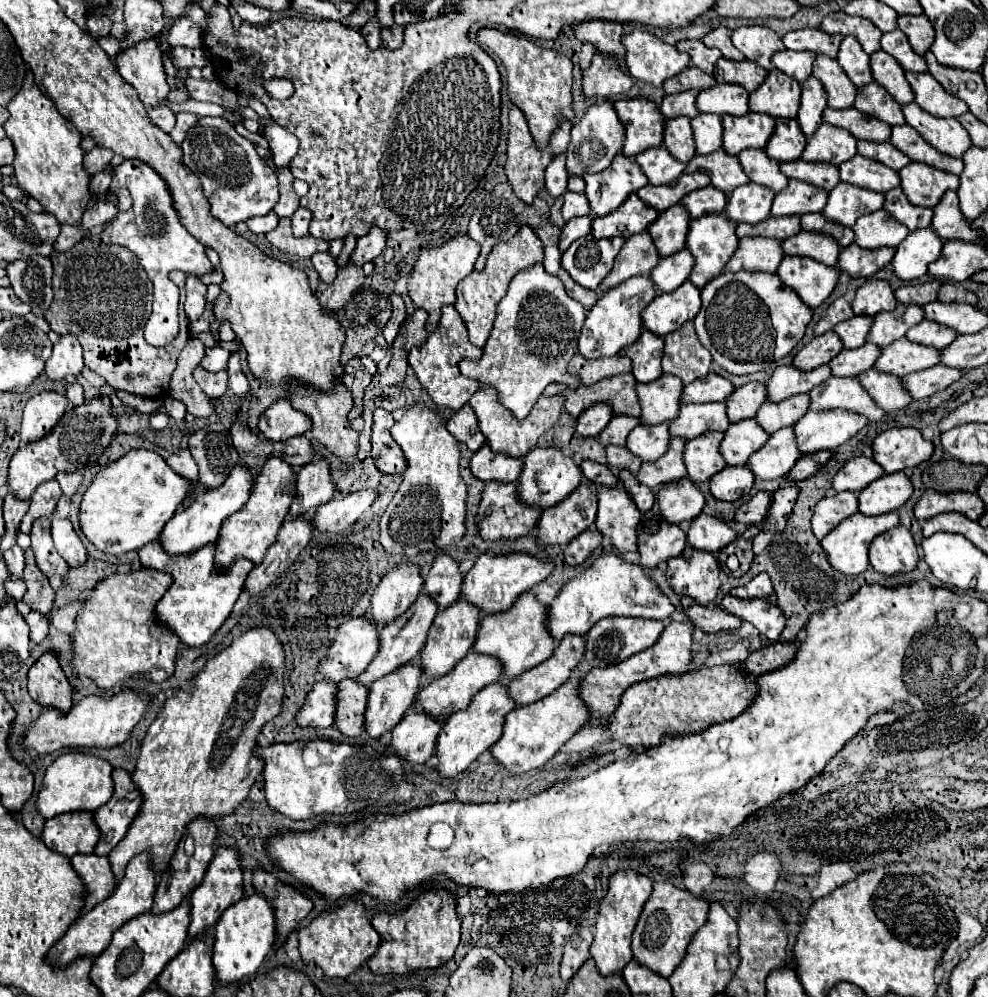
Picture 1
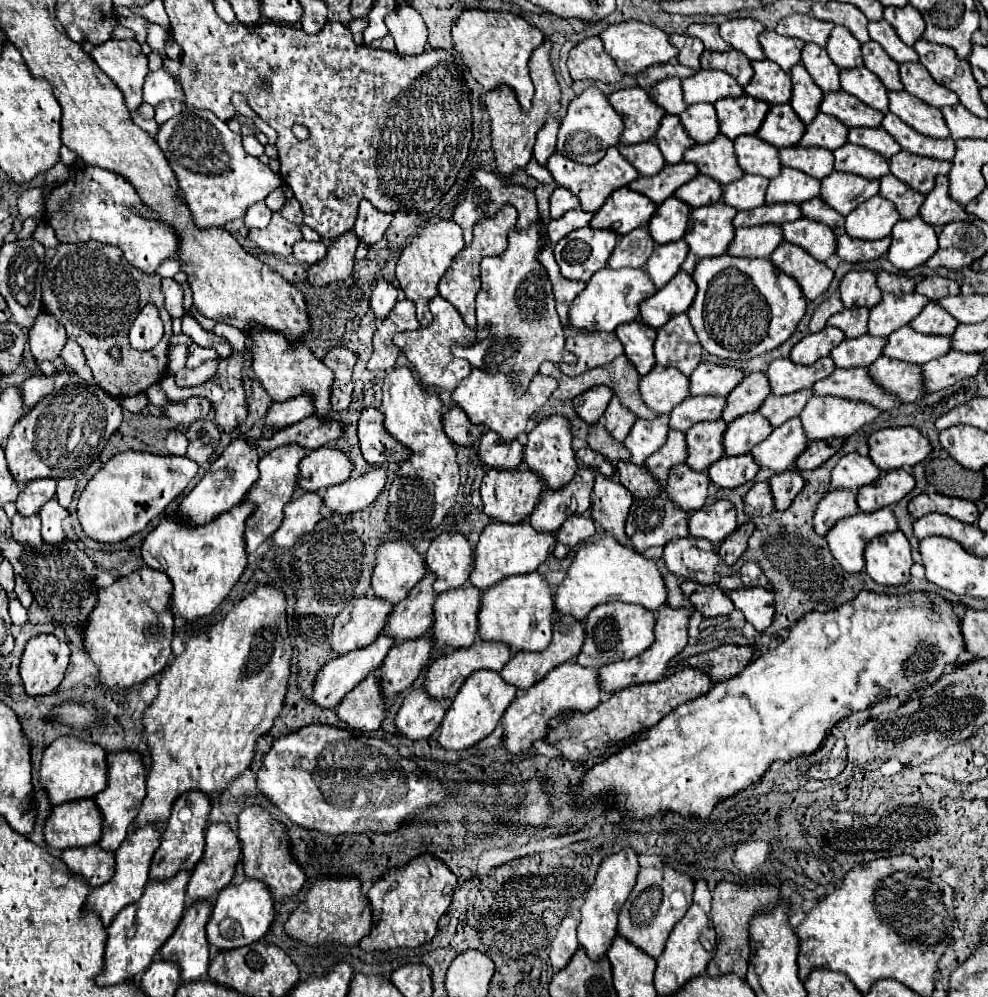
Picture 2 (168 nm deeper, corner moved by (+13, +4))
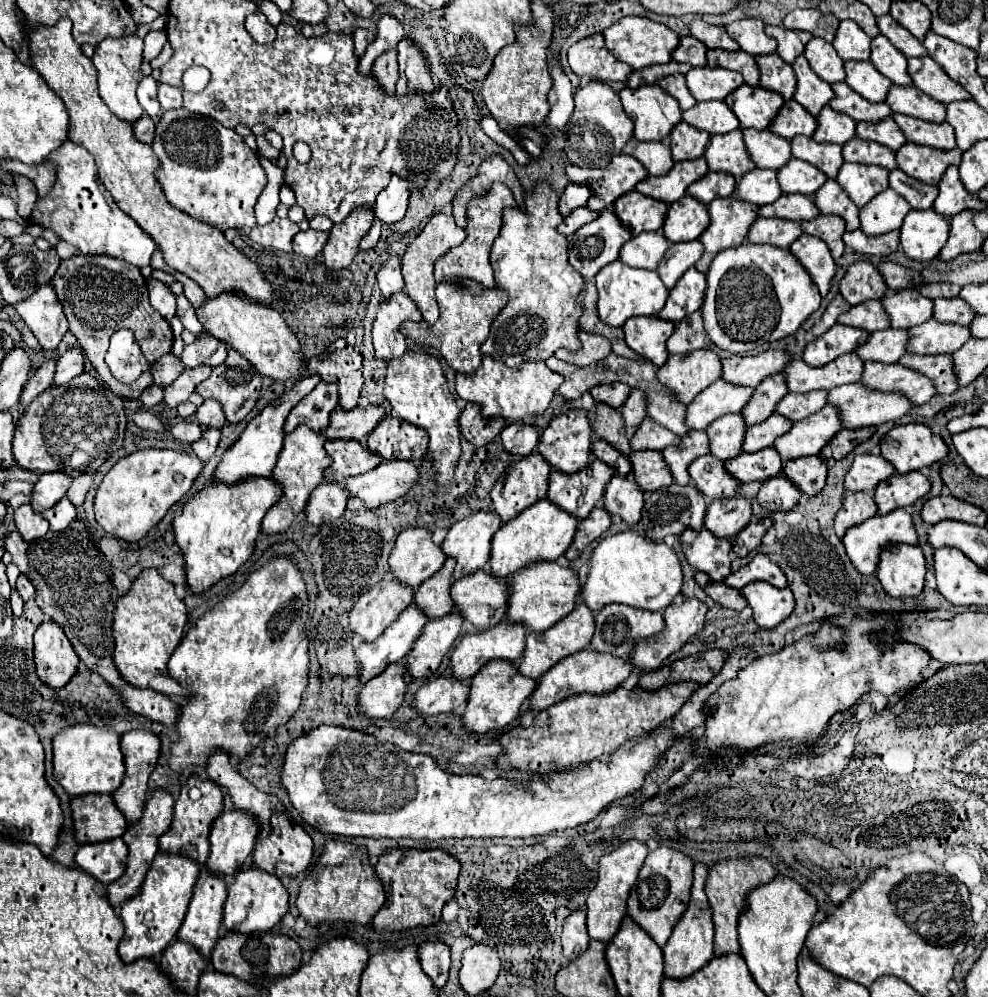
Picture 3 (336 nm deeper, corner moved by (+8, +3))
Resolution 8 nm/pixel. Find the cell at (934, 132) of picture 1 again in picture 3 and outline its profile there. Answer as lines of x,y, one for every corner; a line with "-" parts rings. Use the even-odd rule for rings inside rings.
892,86
886,104
892,108
892,112
914,116
926,122
940,124
946,120
946,106
914,86

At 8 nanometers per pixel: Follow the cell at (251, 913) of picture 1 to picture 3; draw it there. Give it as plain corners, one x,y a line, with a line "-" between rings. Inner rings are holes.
256,868
242,870
236,874
234,882
228,886
228,900
224,904
224,928
228,932
268,932
272,930
288,912
288,892
284,890
280,878
260,872

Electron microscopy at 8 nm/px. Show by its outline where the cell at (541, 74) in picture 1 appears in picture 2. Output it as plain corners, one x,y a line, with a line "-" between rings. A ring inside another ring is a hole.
465,9
451,27
451,41
453,49
459,53
461,63
471,71
475,81
485,89
491,91
499,85
509,85
521,107
531,107
533,97
533,83
529,77
529,57
533,49
543,43
543,33
529,25
521,15
507,13
507,11
481,11
481,9

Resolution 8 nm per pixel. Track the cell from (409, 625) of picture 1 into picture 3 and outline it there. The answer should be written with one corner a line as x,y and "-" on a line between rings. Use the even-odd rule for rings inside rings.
446,560
444,566
440,568
438,574
430,576
426,582
420,584
420,588
414,594
414,604
428,616
430,620
434,618
444,618
454,610
450,604
450,584
452,584
452,570
454,570
454,560

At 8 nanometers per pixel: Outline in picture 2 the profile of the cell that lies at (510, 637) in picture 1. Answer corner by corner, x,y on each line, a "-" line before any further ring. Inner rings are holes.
539,571
521,577
509,577
483,593
479,611
479,637
485,641
503,641
515,651
543,651
551,643
553,615
555,603
551,585

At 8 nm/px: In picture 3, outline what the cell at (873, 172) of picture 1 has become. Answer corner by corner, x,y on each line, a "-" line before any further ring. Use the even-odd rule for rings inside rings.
854,136
852,140
848,140
842,146
842,154
844,154
844,162
856,162
856,164
874,164
886,170
894,170
896,168
896,158
894,158
894,150
882,146
882,144
874,144
874,142
866,142
858,136

